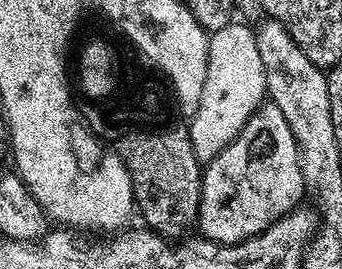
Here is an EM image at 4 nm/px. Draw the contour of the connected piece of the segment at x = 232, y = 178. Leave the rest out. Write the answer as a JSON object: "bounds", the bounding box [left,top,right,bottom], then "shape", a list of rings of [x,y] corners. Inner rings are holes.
{"bounds":[197,102,305,243],"shape":[[[264,102],[224,151],[202,168],[203,188],[197,227],[215,243],[240,243],[260,235],[269,225],[304,202],[305,184],[299,164],[299,146],[285,121],[285,113],[273,102]]]}

